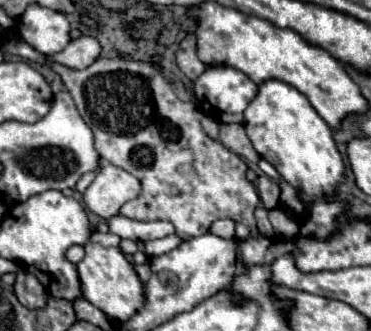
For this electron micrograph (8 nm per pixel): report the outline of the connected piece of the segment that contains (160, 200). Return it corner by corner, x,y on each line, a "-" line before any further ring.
97,59
93,65
89,65
87,69
81,69
81,71
75,71
75,69
69,69
69,67
57,65
57,63
47,63
47,65
49,65
53,71
57,71
57,73
61,75
61,79
63,79
67,91
71,93
71,97
73,97
73,101
75,101
75,105
77,105
77,111
79,111
81,119
89,125
89,129
93,129
95,149
97,149
99,157
105,159
105,161
109,161
109,163
113,163
113,165
117,165
117,167
121,167
121,169
125,169
127,173
133,173
133,175
141,181
141,185
143,185
141,195
139,195
137,199
125,203
125,205
121,207
119,215
129,217
129,219
135,219
135,221
155,221
155,219
171,221
171,223
175,225
175,231
177,231
177,235
179,235
181,239
189,239
189,237
205,235
205,233
209,233
209,227
211,227
213,221
217,221
217,219
225,219
225,217
235,219
235,221
239,221
239,223
245,223
245,225
253,231
251,235
259,235
259,231
257,231
257,227
255,227
255,219
253,219
253,211
255,211
255,207
259,205
259,195
257,195
255,187
253,187
253,185
247,181
247,177
245,177
245,171
247,171
245,161
243,161
237,153
229,151
229,149
223,147
219,141
213,141
211,137
207,137
207,135
203,133
203,129
201,129
201,117
203,117
203,111
201,111
199,103
177,99
177,95
175,95
171,83
169,83
169,81
167,81
167,79
165,79
165,77
163,77
163,75
151,65
151,63
143,63
143,61
125,61
125,59

